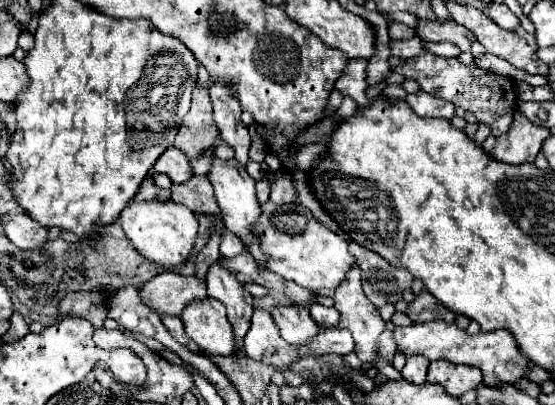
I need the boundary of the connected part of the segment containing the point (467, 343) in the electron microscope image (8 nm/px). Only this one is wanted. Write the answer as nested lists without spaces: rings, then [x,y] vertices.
[[[431,321],[423,325],[411,325],[411,327],[395,327],[393,339],[397,343],[397,349],[403,351],[405,355],[421,353],[429,357],[431,361],[435,359],[447,359],[451,363],[463,363],[463,365],[473,365],[483,371],[483,383],[487,387],[499,387],[501,385],[515,385],[521,379],[527,379],[527,371],[533,369],[535,365],[531,359],[527,359],[521,349],[517,347],[513,335],[505,329],[499,331],[489,331],[489,333],[477,333],[477,335],[467,335],[463,329],[459,329],[453,323],[445,321]]]

